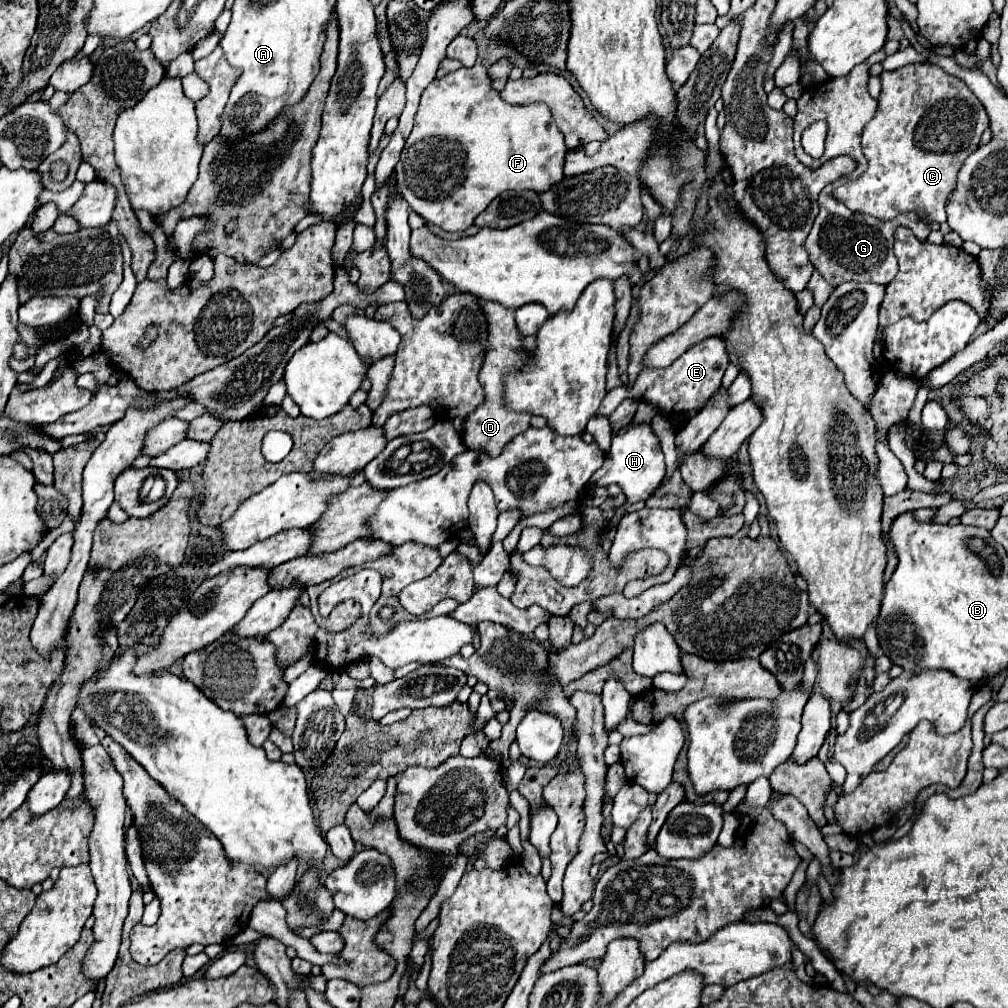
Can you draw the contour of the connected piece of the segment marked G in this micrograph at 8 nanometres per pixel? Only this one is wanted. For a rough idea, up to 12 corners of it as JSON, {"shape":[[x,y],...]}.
{"shape":[[830,193],[804,247],[830,285],[898,273],[894,231],[920,241],[916,213],[898,223],[850,211]]}

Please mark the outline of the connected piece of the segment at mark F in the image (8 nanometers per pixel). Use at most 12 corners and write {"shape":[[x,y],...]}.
{"shape":[[486,67],[424,89],[396,167],[462,233],[502,191],[548,191],[566,153],[544,103]]}

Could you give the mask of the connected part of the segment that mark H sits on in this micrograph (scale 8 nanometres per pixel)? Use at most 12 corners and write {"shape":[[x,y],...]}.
{"shape":[[650,425],[612,437],[590,483],[618,483],[630,507],[666,475]]}

